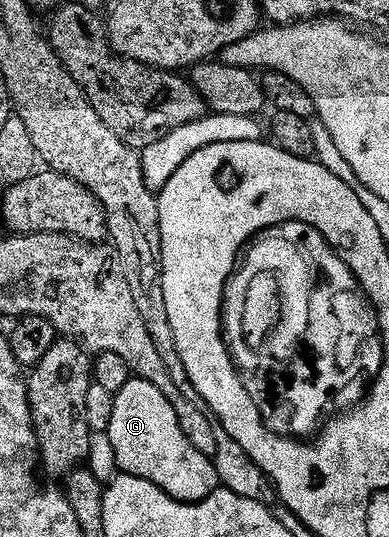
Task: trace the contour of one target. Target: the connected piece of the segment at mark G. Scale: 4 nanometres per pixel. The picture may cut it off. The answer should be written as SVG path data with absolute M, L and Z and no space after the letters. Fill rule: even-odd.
M132 378L121 386L121 390L115 393L113 418L106 433L109 442L113 442L116 469L120 473L153 482L153 486L157 486L166 496L182 500L185 504L198 504L220 487L214 459L206 451L193 447L189 438L185 438L169 398L157 386L153 386L153 382Z

